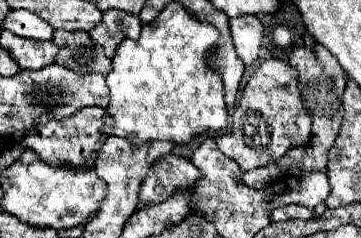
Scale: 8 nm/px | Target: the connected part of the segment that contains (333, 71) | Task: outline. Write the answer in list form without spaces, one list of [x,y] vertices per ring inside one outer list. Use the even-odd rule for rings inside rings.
[[[314,45],[314,47],[296,47],[290,53],[288,65],[292,65],[292,69],[296,69],[298,73],[298,85],[300,85],[300,95],[304,101],[304,107],[308,109],[310,117],[312,117],[312,137],[308,141],[308,145],[296,145],[296,149],[288,149],[288,155],[280,157],[280,161],[262,165],[260,169],[252,169],[252,171],[244,171],[240,175],[240,179],[250,185],[250,187],[264,187],[266,183],[280,179],[284,175],[300,175],[306,169],[324,169],[326,167],[326,151],[328,147],[332,147],[338,131],[340,131],[340,123],[342,123],[342,115],[344,115],[344,107],[342,107],[342,93],[344,93],[344,71],[340,69],[338,61],[332,57],[332,53],[328,49],[324,49],[322,45]]]

